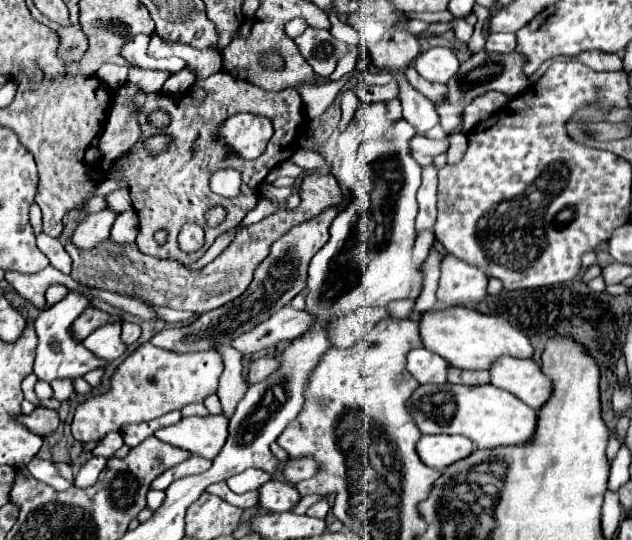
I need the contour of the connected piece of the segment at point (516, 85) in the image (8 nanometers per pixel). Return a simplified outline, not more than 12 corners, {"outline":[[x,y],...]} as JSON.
{"outline":[[478,53],[448,81],[438,105],[446,133],[478,95],[528,89],[518,53]]}

